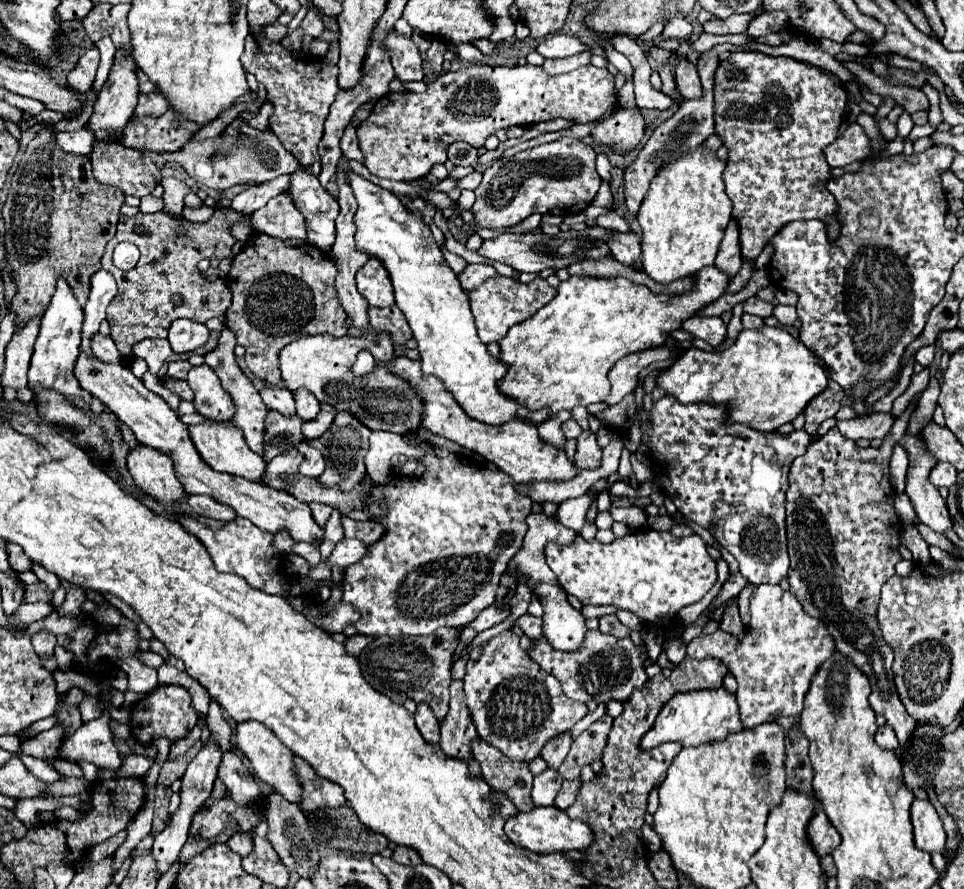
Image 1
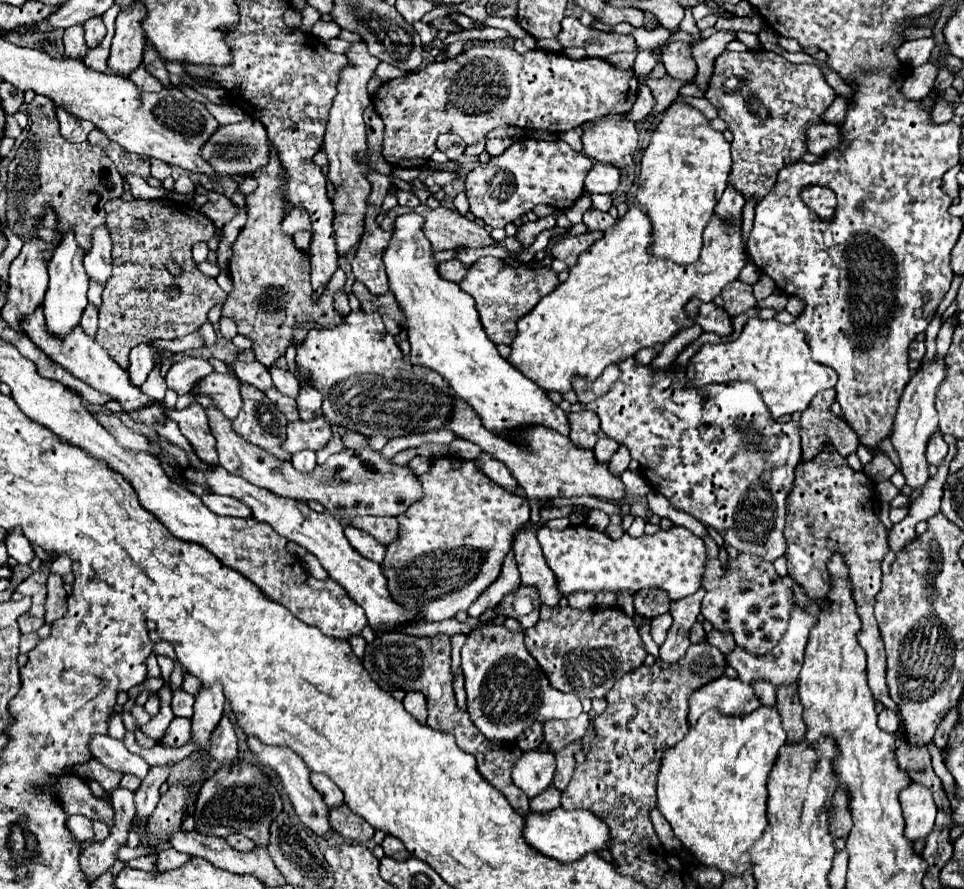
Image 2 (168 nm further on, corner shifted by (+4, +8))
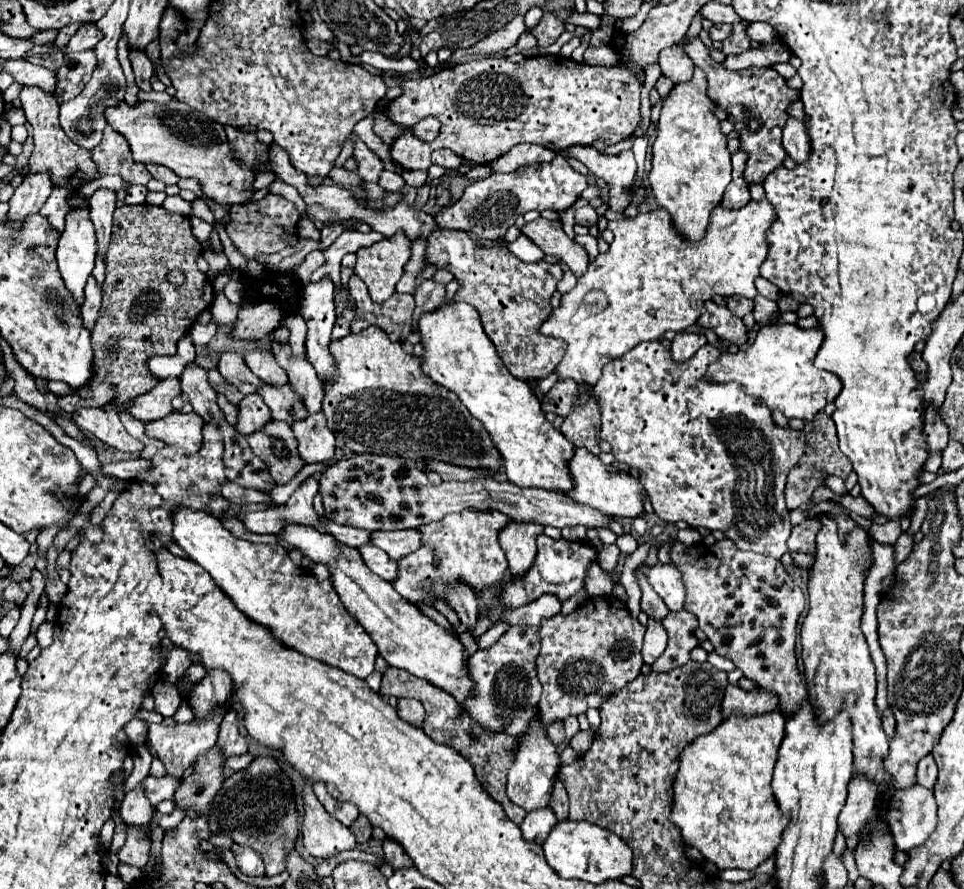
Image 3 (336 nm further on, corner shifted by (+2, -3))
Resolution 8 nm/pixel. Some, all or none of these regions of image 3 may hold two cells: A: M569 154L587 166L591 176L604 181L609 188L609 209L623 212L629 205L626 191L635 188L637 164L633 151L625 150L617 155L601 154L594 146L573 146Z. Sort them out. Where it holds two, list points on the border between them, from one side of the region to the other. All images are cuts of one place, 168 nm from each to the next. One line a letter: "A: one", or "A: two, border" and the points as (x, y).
A: one

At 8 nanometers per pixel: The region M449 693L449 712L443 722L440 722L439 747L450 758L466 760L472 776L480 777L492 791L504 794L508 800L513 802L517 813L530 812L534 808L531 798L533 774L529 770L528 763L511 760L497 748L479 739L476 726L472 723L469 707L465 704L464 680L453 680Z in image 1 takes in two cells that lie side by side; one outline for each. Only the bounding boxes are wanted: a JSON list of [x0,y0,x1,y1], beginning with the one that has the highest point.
[[439,680,481,777],[471,740,534,813]]

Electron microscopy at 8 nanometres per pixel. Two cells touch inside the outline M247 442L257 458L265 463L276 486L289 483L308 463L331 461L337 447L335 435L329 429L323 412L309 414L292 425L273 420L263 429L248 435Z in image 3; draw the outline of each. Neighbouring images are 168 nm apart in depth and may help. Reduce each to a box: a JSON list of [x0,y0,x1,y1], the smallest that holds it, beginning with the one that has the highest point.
[[292,412,337,463],[247,421,308,485]]

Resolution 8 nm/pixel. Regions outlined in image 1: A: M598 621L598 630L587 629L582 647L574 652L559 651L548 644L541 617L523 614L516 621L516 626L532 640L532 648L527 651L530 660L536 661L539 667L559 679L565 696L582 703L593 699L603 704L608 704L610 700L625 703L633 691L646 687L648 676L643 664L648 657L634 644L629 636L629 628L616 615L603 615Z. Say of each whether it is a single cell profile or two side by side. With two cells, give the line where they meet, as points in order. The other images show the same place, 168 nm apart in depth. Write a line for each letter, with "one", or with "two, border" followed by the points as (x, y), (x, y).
A: two, border (598, 630), (611, 633), (617, 637), (628, 636)

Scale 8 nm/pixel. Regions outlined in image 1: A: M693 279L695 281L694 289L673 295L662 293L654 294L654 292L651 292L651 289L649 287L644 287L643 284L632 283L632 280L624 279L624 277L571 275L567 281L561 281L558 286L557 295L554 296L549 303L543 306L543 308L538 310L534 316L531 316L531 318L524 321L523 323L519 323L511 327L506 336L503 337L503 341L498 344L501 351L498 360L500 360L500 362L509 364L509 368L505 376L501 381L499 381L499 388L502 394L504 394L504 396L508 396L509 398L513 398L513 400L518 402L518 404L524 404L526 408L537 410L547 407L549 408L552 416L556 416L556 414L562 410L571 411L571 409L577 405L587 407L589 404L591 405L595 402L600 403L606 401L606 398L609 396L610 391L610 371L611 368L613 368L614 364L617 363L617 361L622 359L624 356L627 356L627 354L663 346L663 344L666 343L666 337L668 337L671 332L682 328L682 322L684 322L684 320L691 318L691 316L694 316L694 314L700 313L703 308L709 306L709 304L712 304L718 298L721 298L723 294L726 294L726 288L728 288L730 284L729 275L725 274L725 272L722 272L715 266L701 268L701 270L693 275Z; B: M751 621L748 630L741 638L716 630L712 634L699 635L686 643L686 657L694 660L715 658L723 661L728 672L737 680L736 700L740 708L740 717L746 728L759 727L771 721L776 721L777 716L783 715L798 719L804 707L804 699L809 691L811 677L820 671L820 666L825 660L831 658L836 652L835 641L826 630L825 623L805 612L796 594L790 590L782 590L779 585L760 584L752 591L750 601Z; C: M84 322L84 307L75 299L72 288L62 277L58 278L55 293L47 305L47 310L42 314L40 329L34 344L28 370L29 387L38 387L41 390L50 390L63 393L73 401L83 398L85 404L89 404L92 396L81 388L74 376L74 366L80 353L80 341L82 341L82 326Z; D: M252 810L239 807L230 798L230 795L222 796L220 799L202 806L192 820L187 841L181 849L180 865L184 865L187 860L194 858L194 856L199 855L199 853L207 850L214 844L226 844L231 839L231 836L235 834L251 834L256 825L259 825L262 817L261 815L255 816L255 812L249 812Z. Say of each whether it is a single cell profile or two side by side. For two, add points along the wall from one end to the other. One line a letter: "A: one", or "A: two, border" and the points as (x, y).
A: one
B: one
C: one
D: one

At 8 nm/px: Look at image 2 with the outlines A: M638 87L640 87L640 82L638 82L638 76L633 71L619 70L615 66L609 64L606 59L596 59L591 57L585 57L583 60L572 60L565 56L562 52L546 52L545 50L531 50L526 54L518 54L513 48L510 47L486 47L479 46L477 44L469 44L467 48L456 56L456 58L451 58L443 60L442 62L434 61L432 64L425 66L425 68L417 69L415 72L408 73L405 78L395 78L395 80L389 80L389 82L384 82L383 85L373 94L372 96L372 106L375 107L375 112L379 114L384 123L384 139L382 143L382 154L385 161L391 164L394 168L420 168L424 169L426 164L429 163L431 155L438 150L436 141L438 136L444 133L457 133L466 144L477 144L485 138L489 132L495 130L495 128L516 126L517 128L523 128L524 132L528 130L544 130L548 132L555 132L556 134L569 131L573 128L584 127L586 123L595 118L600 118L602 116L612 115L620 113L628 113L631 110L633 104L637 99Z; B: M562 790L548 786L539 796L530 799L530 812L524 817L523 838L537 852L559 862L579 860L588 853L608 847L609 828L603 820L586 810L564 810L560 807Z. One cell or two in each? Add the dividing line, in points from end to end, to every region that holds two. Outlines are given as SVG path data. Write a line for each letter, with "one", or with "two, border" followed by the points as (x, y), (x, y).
A: one
B: two, border (559, 807), (549, 811), (530, 811)

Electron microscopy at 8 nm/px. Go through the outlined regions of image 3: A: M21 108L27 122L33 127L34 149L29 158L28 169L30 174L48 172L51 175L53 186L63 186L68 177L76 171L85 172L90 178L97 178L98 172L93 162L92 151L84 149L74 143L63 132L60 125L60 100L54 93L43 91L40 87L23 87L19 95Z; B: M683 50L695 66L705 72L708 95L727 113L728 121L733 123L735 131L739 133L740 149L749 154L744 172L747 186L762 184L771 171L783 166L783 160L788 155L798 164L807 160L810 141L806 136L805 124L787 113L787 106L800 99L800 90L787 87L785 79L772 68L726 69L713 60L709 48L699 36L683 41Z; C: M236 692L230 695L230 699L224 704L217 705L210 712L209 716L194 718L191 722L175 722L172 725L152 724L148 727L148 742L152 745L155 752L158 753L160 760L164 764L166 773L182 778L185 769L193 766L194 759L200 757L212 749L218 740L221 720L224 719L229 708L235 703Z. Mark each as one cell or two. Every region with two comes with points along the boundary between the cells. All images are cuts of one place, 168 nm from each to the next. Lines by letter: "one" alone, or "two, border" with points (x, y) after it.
A: one
B: two, border (790, 117), (782, 126), (781, 132), (781, 144), (787, 155)
C: one

